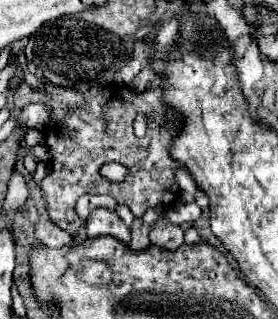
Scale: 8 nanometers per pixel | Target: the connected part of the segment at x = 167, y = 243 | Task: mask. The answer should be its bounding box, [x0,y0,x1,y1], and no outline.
[149,220,183,250]

